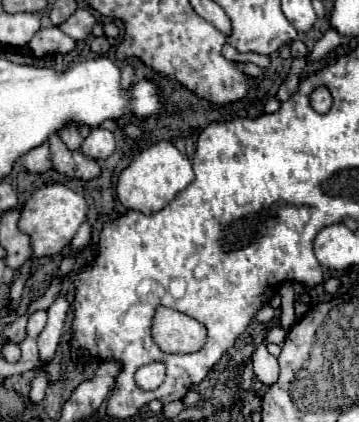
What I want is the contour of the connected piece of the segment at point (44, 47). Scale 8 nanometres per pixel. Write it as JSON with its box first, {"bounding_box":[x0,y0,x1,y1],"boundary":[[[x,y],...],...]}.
{"bounding_box":[29,26,75,56],"boundary":[[[49,26],[39,30],[33,40],[29,42],[29,48],[33,50],[35,56],[45,56],[45,54],[55,54],[55,52],[71,52],[75,48],[75,40],[69,38],[67,34],[61,32],[59,26]]]}

